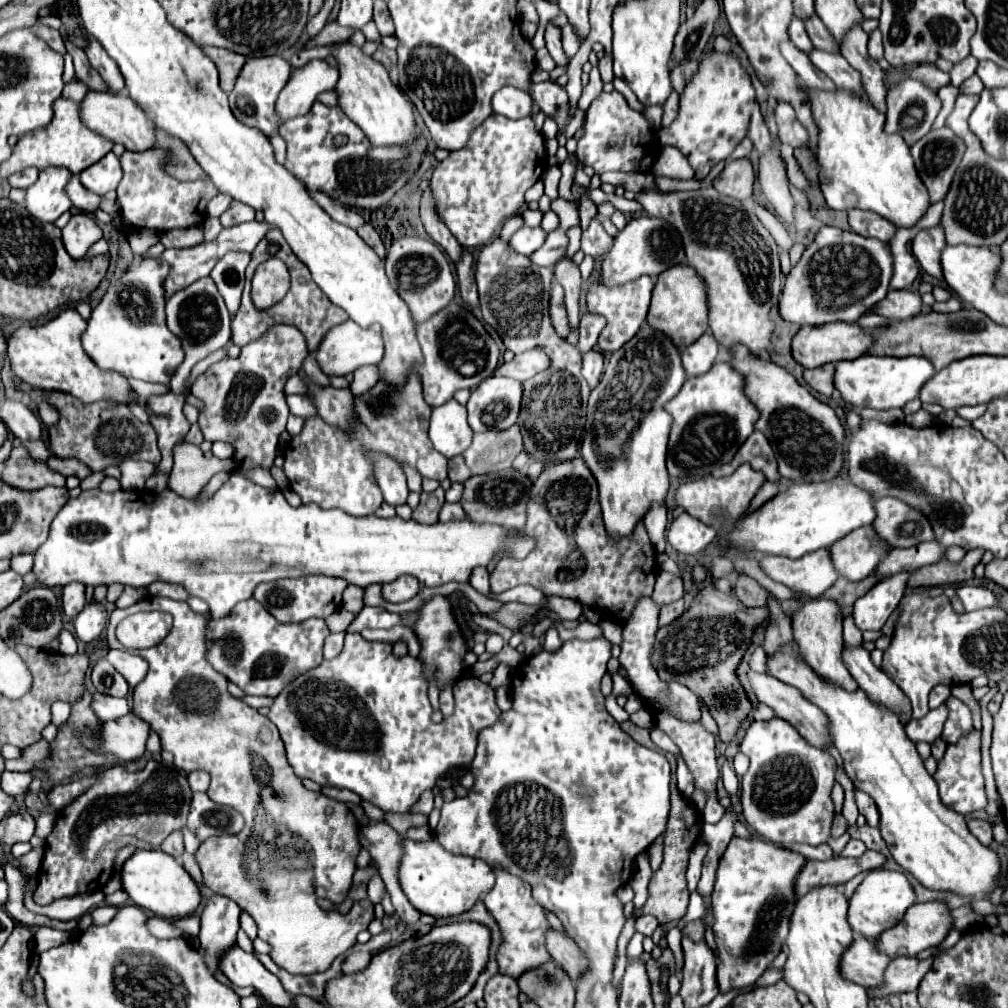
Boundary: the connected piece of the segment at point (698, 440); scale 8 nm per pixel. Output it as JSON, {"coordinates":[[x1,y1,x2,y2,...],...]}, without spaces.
{"coordinates":[[716,362,704,376,684,382,680,394,668,402,668,414,674,418,666,456,670,478,692,480,708,476,712,468,728,464,734,458,744,440,754,432,754,424,760,416,742,388,744,378,728,362]]}

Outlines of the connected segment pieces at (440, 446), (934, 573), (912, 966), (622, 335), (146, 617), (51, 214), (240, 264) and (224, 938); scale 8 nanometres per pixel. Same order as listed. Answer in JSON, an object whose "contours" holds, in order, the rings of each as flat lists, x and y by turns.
{"contours":[[[450,400,432,410,430,440,434,448,446,458,462,454,472,442,472,428,466,420,466,406]],[[970,550,960,562,940,560,936,564,922,566,910,574,910,588,930,588,942,584,960,584,974,578,974,566,982,560,984,550]],[[900,956,892,960,892,966,884,972,884,990,868,990,870,998,882,998,886,994,898,994,898,992,914,992,924,978,924,974,930,970,932,958,918,960,910,956]],[[642,276,642,278,634,280,634,282,616,286,612,290,602,286,598,278,590,284,590,290,588,290,588,312,602,314,608,320,606,328,600,334,598,350,616,352,618,348,622,348,640,330,640,326,642,326,642,322,646,320,646,314,648,314,652,288,654,288,654,278,650,278,650,276]],[[139,612,124,618,116,628,116,638,126,648,146,649,160,644,172,628,172,616,166,612]],[[46,168,40,172,36,184,26,190,26,208,32,216,44,222,54,222,62,212,70,210,72,202,64,194,72,178,70,170,64,168]],[[228,252,210,272,210,278,218,286,218,292,222,294,232,318,240,306,240,296,244,288,244,270,248,262,250,262,248,252]],[[212,896,202,912,202,926,200,926,200,944,204,950,204,962,206,966,216,974,220,958,236,944,236,932,240,928,240,906,234,900,228,900,224,896]]]}

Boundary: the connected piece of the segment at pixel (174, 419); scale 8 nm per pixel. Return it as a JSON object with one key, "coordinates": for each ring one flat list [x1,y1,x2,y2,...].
{"coordinates":[[168,392,164,396,152,396,146,402,154,414,150,416,150,424,158,434,158,448,162,452,162,462,158,464,160,470,146,482,146,488,150,492,162,492,168,486,168,474,172,470,172,450,190,430,190,422,182,412,184,396,180,394]]}

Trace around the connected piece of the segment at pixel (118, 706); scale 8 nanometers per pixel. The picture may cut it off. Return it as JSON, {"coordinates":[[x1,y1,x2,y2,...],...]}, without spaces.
{"coordinates":[[94,694,94,702,92,702,92,710,98,714,98,718,102,722,126,716,130,712,130,706,126,702,126,698,114,698,114,696,106,696,106,694]]}

